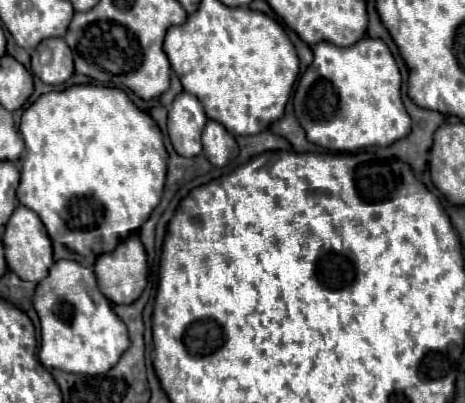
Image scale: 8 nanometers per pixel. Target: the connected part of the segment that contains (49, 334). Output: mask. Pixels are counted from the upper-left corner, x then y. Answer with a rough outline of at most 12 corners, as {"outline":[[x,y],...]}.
{"outline":[[93,270],[37,284],[39,360],[99,376],[131,346]]}

